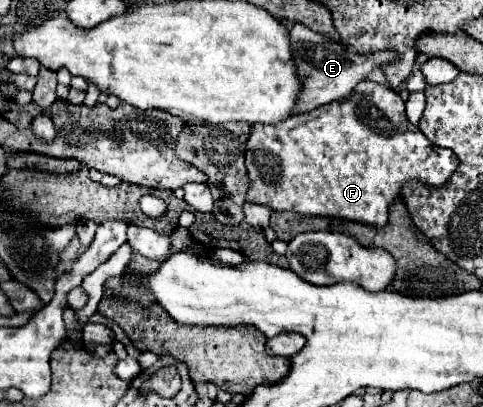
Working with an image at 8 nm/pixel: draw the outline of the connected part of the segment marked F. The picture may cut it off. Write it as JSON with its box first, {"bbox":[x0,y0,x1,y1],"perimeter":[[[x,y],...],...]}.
{"bbox":[246,80,458,228],"perimeter":[[[362,80],[348,98],[344,100],[336,100],[330,102],[328,106],[320,106],[316,110],[286,118],[280,124],[254,124],[250,138],[246,142],[246,168],[248,168],[248,178],[250,178],[250,188],[246,194],[246,202],[256,202],[256,204],[264,204],[270,210],[278,210],[278,212],[296,212],[296,214],[306,214],[306,216],[326,216],[326,218],[344,218],[344,220],[354,220],[360,224],[368,224],[368,226],[376,226],[382,228],[388,224],[388,210],[390,206],[400,198],[400,190],[404,188],[406,182],[420,182],[424,186],[432,186],[432,188],[440,188],[448,182],[448,178],[456,172],[458,166],[458,158],[456,154],[452,154],[452,150],[448,148],[438,148],[432,142],[428,142],[428,138],[424,138],[424,134],[418,130],[418,126],[410,124],[406,110],[404,110],[404,102],[402,98],[388,86],[384,84],[376,84],[372,80]]]}

